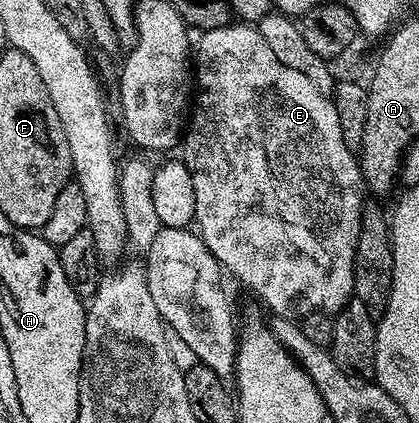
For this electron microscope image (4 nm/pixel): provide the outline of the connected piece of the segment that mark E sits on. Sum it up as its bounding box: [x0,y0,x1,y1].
[179,25,363,320]

